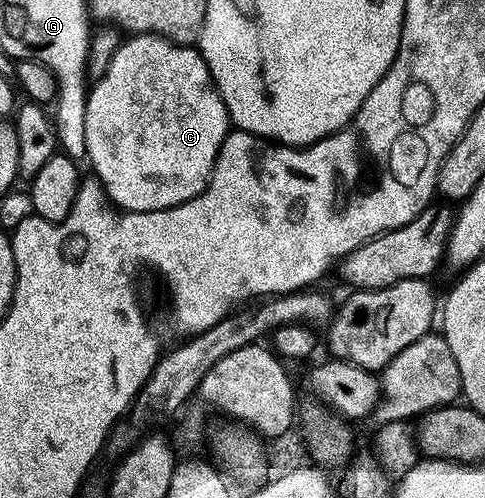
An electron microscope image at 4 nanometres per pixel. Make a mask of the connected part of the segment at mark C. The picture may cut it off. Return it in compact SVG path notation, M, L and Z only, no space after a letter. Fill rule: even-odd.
M137 33L126 38L121 47L111 57L111 65L107 69L107 73L103 73L103 77L96 80L87 91L85 101L85 154L87 163L93 166L94 172L92 171L92 174L97 182L105 188L108 202L122 212L167 209L179 205L183 201L191 201L199 193L203 193L203 189L209 184L209 178L213 172L219 149L230 130L231 124L225 103L216 87L213 86L213 78L200 50L193 45L172 43L170 39L162 39L160 35Z

